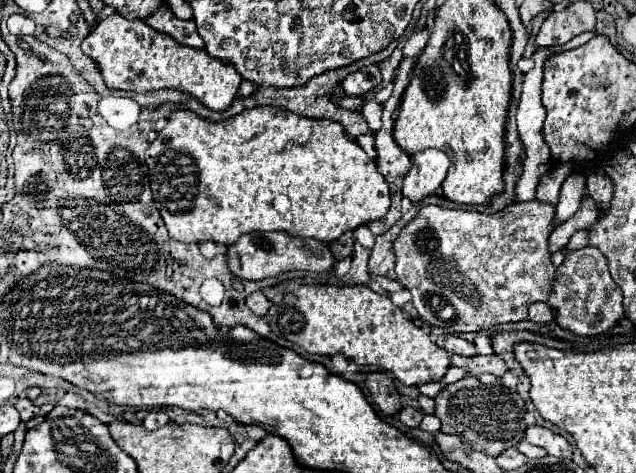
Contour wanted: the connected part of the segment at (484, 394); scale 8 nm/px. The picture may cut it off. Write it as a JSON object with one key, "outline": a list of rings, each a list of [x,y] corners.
{"outline":[[[465,377],[445,385],[435,397],[435,415],[441,419],[441,431],[457,435],[467,447],[473,447],[491,457],[509,447],[515,447],[523,439],[523,431],[527,427],[523,421],[523,399],[501,383],[483,385],[477,377]]]}

